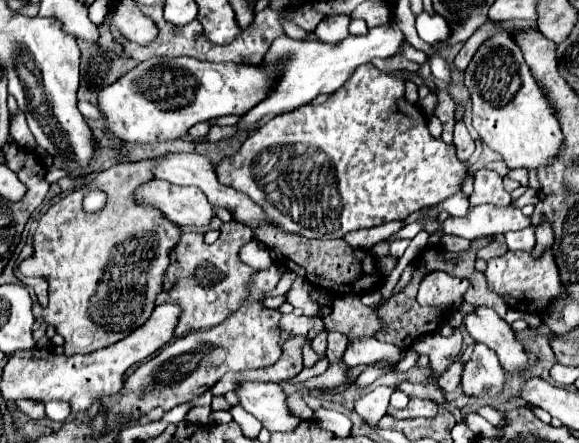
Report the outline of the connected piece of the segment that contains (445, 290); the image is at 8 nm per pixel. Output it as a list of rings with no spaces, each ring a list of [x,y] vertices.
[[[432,272],[420,284],[418,300],[422,306],[444,306],[456,310],[462,302],[462,294],[468,288],[468,280],[454,278],[446,272]]]

